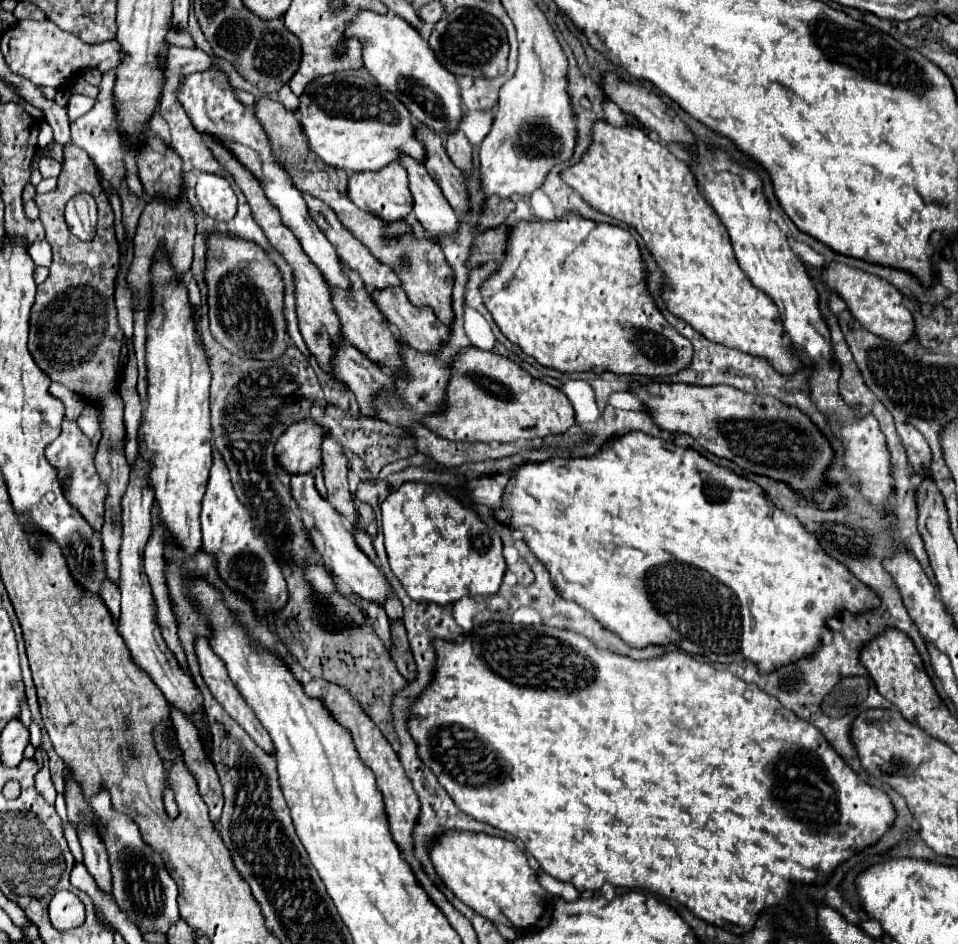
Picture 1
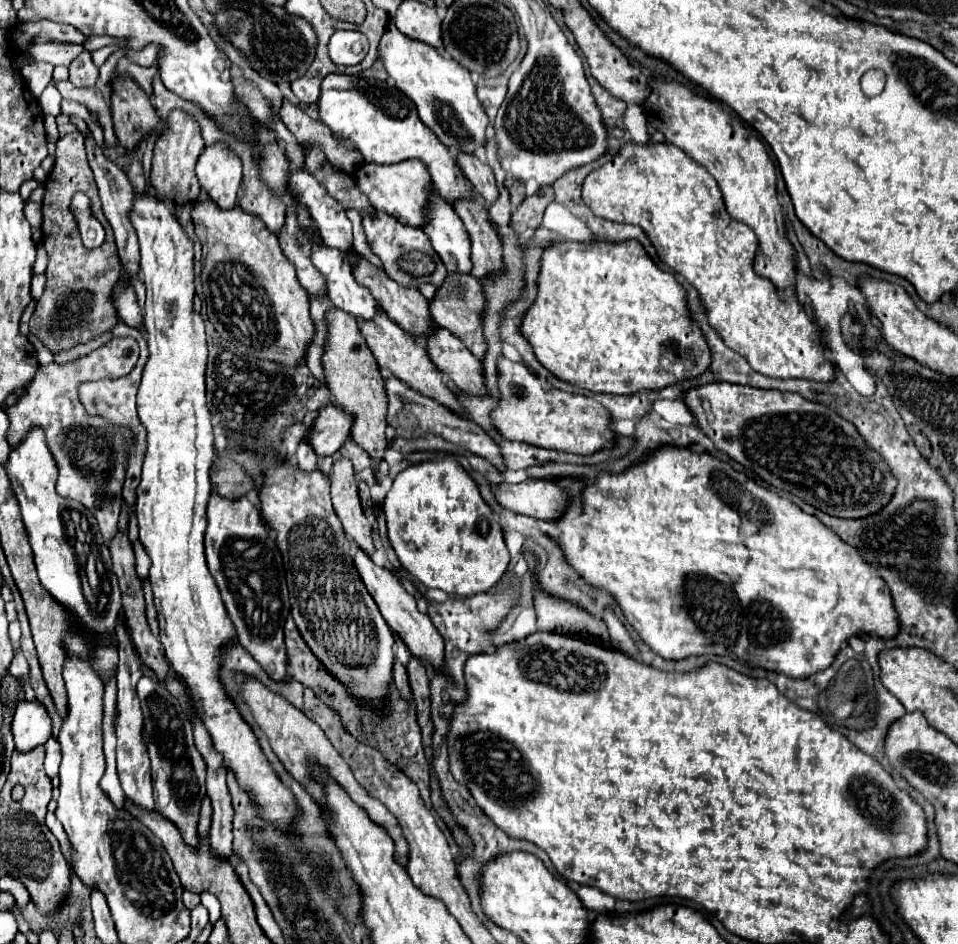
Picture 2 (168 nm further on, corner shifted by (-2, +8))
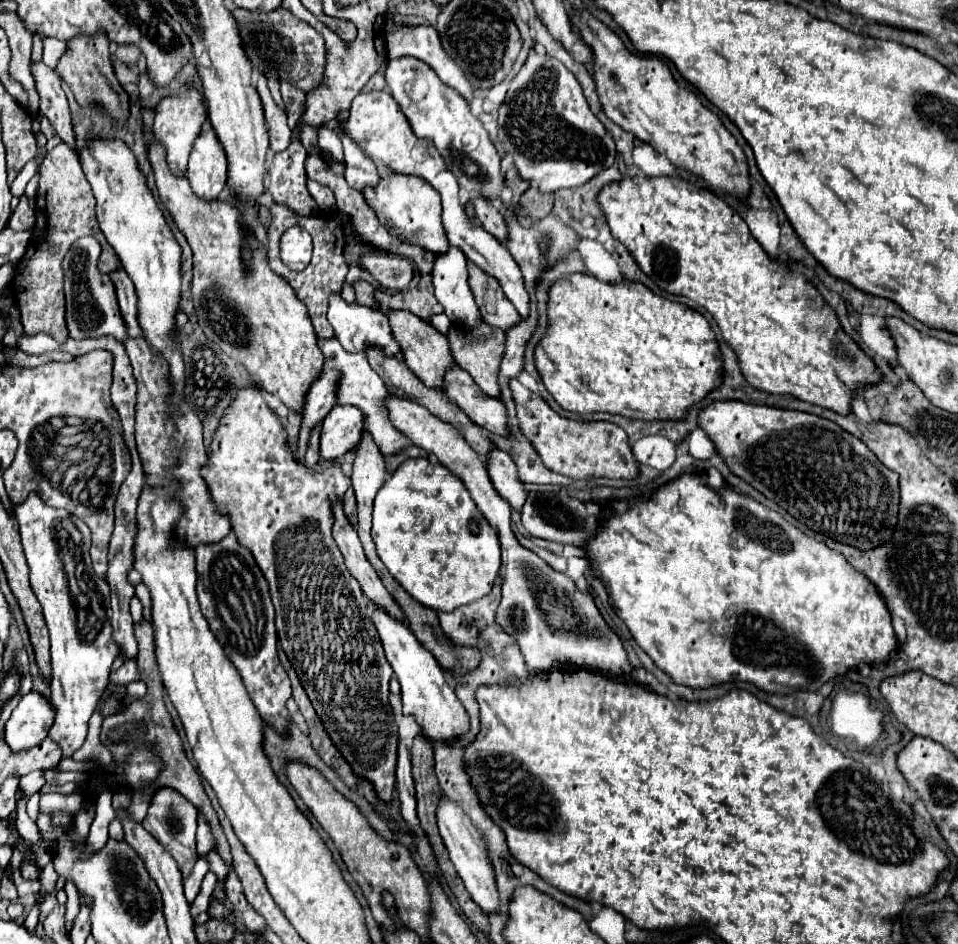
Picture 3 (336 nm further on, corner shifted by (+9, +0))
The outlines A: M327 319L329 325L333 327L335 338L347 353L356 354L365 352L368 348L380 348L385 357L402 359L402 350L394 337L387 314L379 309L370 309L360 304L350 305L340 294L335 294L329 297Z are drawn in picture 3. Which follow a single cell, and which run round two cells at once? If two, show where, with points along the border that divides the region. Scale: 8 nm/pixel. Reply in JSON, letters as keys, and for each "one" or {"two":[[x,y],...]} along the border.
{"A":"one"}

